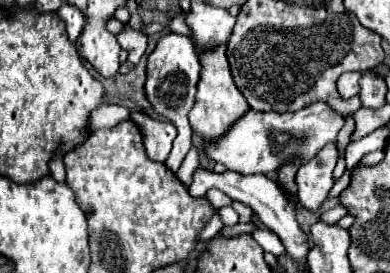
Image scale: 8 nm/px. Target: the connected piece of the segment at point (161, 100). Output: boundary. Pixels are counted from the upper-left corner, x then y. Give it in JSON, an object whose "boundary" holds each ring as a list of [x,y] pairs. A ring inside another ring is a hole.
{"boundary":[[[169,33],[163,35],[157,43],[157,47],[153,49],[153,53],[147,57],[147,81],[145,81],[145,97],[147,101],[153,105],[153,109],[169,119],[175,127],[177,127],[177,137],[173,141],[173,149],[165,161],[167,169],[171,169],[173,173],[177,173],[177,169],[181,167],[183,157],[187,155],[189,147],[191,147],[191,125],[189,125],[189,111],[195,105],[195,93],[197,93],[197,83],[199,83],[199,75],[201,75],[201,65],[199,65],[199,57],[195,57],[195,47],[191,45],[191,39],[187,35],[179,35],[179,33]]]}

